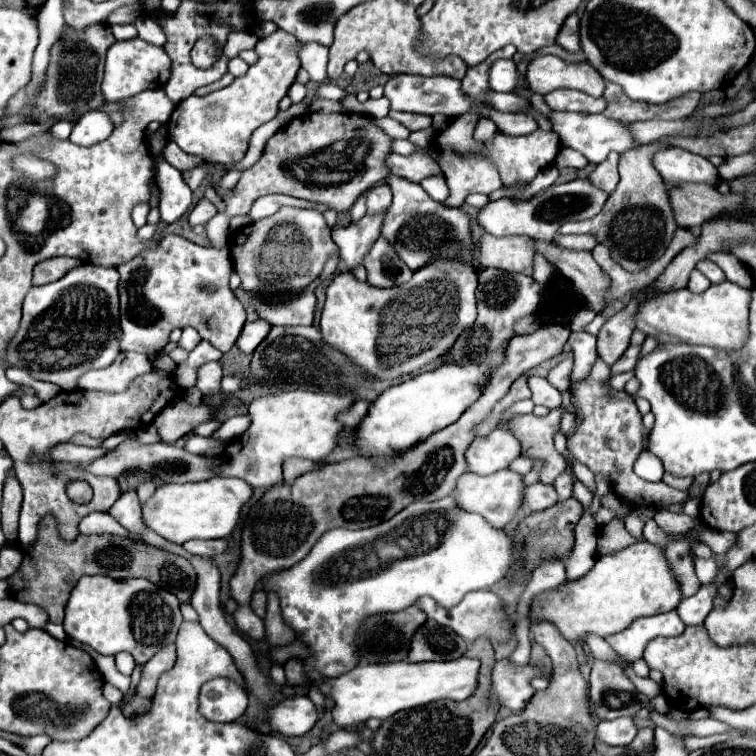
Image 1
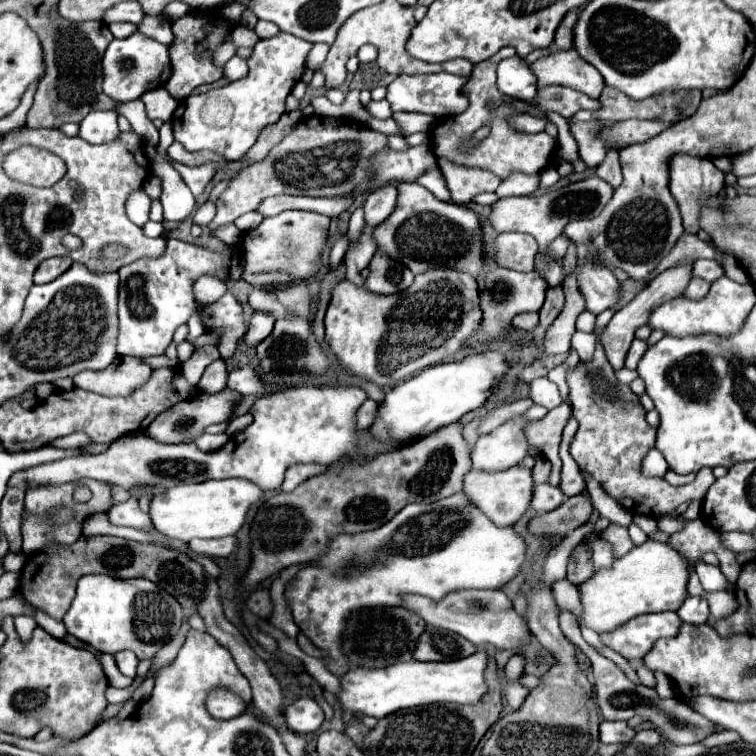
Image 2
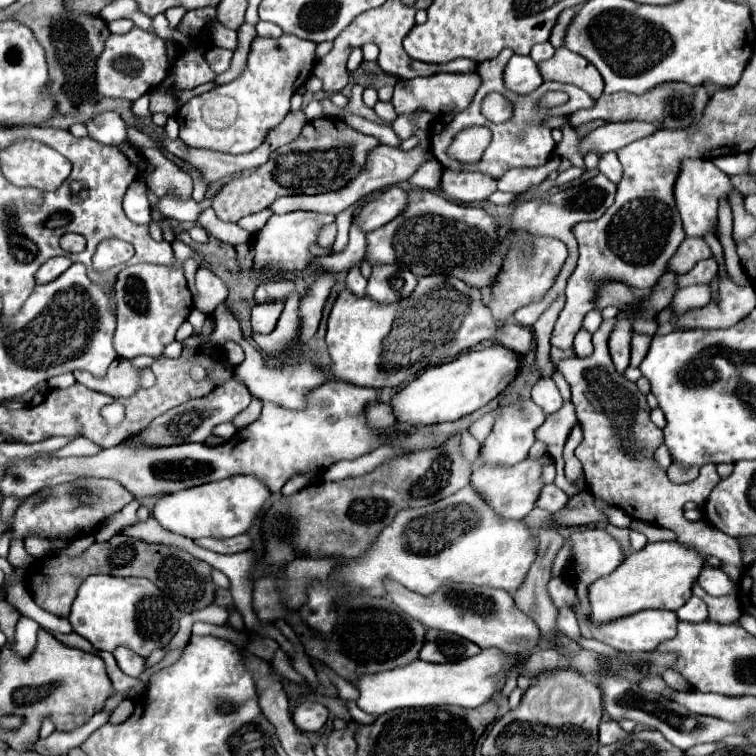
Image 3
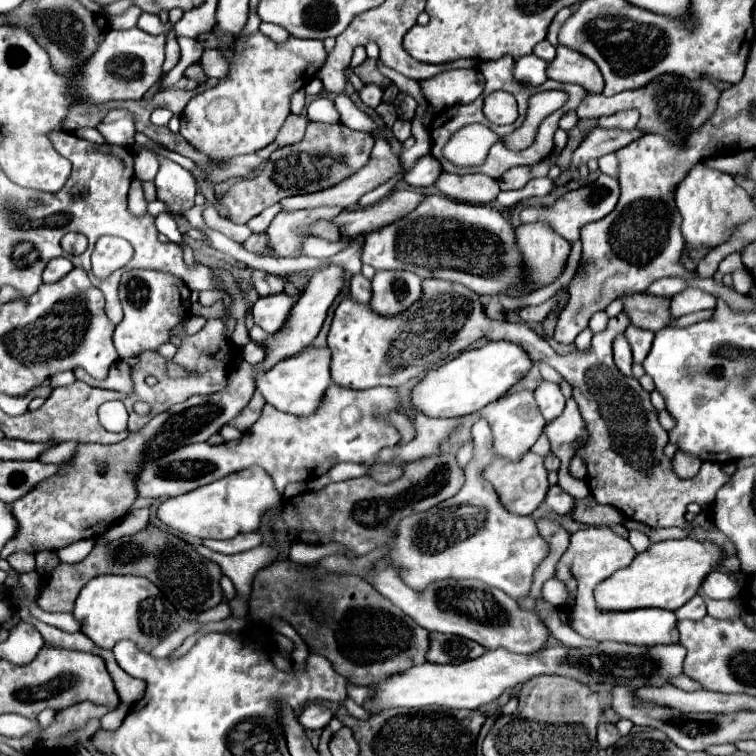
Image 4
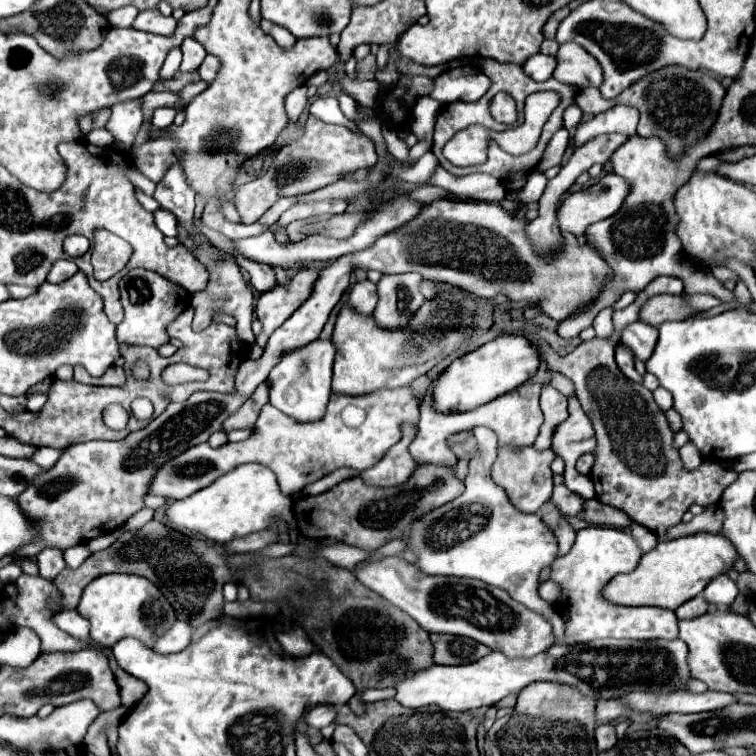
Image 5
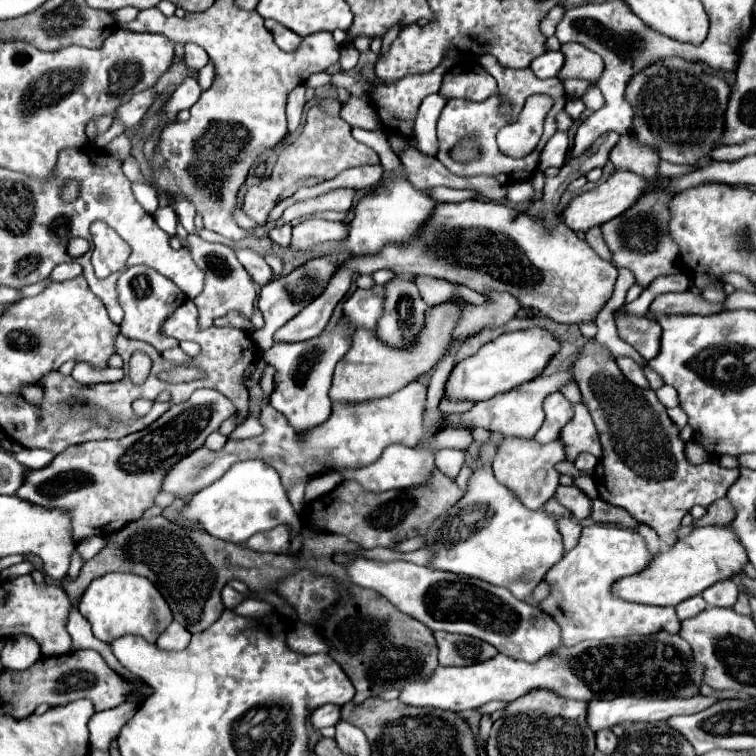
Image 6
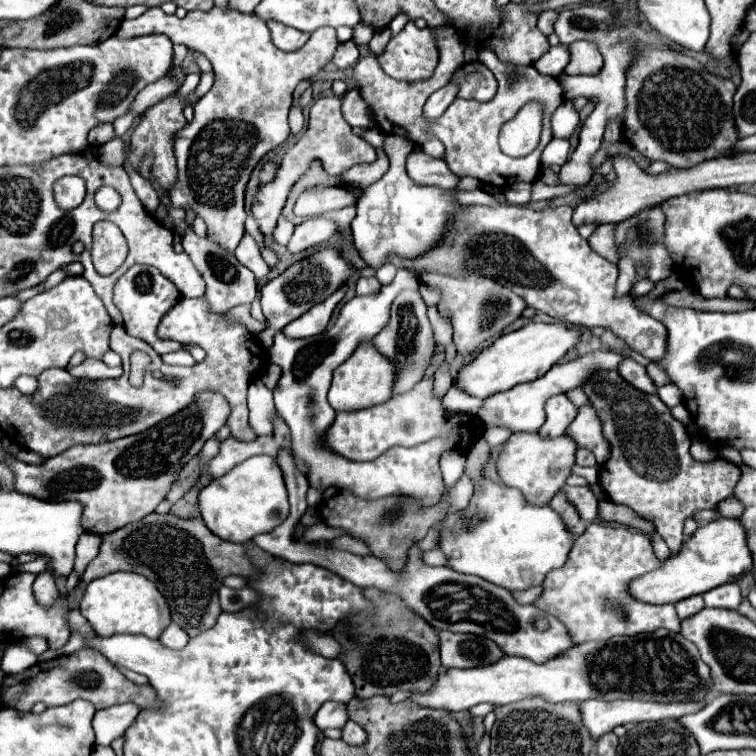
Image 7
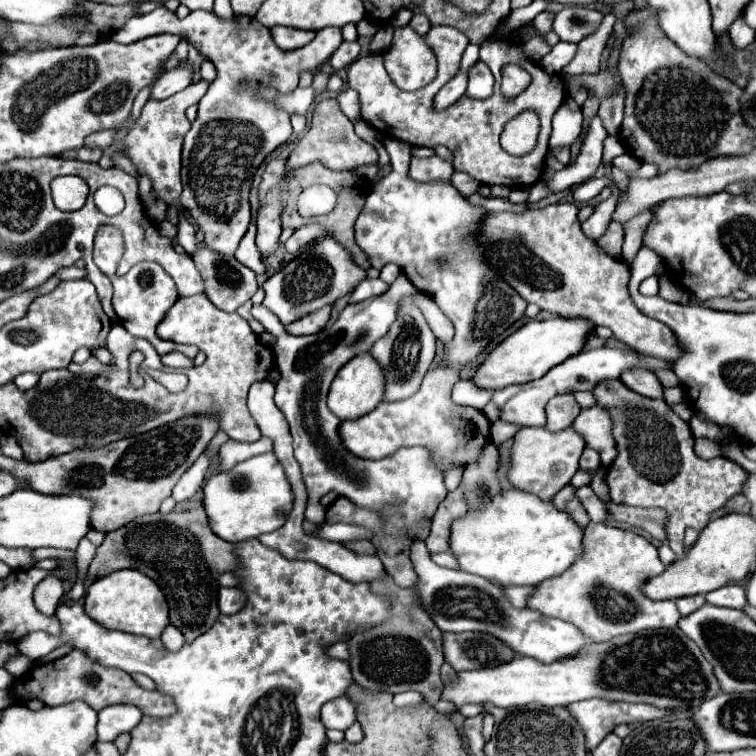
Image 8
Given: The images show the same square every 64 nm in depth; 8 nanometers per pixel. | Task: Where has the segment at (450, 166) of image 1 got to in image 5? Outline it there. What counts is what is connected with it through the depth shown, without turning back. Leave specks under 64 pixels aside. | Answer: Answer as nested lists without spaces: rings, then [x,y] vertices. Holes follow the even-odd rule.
[[[438,166],[434,170],[428,184],[442,186],[442,188],[450,190],[460,200],[484,200],[484,202],[496,202],[498,200],[500,202],[506,196],[506,188],[494,176],[472,174],[472,176],[456,178],[450,172],[446,172],[442,166]]]

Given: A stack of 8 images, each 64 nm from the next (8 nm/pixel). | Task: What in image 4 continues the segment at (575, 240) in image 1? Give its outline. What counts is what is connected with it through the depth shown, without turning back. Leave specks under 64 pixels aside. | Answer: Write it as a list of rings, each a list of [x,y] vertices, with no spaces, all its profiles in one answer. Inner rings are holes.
[[[546,222],[518,226],[518,246],[528,264],[528,280],[534,288],[554,282],[568,260],[570,244]]]

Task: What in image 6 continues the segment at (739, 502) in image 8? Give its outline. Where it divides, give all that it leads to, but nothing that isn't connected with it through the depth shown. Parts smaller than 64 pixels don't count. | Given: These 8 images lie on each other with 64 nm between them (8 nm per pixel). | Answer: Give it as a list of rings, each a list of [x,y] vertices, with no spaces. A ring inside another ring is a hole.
[[[722,498],[722,500],[716,500],[708,508],[708,514],[704,518],[696,520],[696,526],[702,526],[702,524],[704,526],[710,526],[710,524],[730,524],[734,520],[734,514],[736,514],[734,506],[726,498]]]

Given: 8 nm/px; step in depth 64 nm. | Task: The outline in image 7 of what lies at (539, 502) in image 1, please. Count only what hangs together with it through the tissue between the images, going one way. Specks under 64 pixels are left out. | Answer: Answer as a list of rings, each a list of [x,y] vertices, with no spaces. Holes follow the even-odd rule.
[[[564,486],[562,490],[568,494],[568,500],[576,506],[576,510],[580,510],[580,516],[586,522],[598,520],[598,498],[590,490],[590,486],[582,486],[582,488]]]

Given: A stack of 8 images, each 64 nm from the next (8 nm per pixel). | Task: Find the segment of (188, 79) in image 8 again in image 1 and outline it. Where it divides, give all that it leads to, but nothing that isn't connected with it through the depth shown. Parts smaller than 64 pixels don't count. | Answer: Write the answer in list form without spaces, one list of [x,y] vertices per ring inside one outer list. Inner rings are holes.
[[[88,112],[84,114],[76,124],[70,134],[70,140],[80,144],[80,146],[92,146],[98,142],[104,142],[114,130],[114,122],[106,112]]]

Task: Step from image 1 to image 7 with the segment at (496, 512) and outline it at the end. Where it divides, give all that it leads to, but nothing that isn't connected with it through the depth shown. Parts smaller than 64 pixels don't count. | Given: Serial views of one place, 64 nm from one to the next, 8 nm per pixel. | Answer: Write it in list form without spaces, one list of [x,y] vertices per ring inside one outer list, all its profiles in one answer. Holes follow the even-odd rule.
[[[516,432],[510,436],[498,458],[500,480],[506,486],[518,488],[530,502],[536,502],[538,506],[548,504],[572,474],[572,468],[576,464],[576,450],[578,444],[568,434],[562,434],[558,438],[544,438],[538,432]]]

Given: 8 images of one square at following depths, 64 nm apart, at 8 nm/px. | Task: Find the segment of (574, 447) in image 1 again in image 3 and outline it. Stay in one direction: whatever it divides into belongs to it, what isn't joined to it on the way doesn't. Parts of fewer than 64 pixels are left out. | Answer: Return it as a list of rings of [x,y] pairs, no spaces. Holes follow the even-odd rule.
[[[610,318],[606,322],[602,322],[602,326],[598,328],[598,332],[594,332],[594,338],[592,338],[592,344],[594,344],[594,352],[586,358],[580,358],[580,356],[572,356],[572,358],[564,358],[564,360],[558,360],[556,362],[556,368],[564,374],[566,382],[570,384],[572,388],[572,402],[576,406],[576,416],[578,416],[578,422],[582,426],[582,432],[584,432],[584,440],[582,444],[576,448],[576,458],[582,462],[584,466],[584,474],[586,474],[586,484],[590,488],[590,492],[594,496],[598,496],[600,500],[604,500],[606,504],[612,504],[620,510],[624,510],[630,518],[634,520],[644,520],[648,524],[656,524],[656,526],[662,526],[662,528],[672,528],[676,534],[678,534],[678,542],[682,544],[690,544],[692,548],[696,548],[700,554],[706,554],[706,556],[715,556],[722,562],[721,569],[735,582],[740,581],[741,576],[744,573],[744,566],[742,563],[742,554],[740,554],[740,544],[736,538],[732,536],[726,536],[724,532],[716,530],[712,524],[708,522],[688,522],[684,518],[684,504],[688,500],[692,502],[698,502],[698,504],[704,504],[707,501],[712,488],[722,480],[716,472],[716,466],[714,464],[704,464],[700,468],[700,476],[692,482],[686,482],[686,484],[674,484],[668,476],[666,476],[666,470],[658,468],[656,464],[656,448],[664,442],[664,434],[662,430],[650,420],[650,406],[646,404],[646,394],[642,394],[638,390],[638,386],[630,380],[626,380],[624,376],[620,376],[616,370],[614,370],[614,364],[612,364],[612,358],[610,358],[610,352],[608,352],[608,338],[610,338],[610,332],[614,330],[616,326],[616,318]]]

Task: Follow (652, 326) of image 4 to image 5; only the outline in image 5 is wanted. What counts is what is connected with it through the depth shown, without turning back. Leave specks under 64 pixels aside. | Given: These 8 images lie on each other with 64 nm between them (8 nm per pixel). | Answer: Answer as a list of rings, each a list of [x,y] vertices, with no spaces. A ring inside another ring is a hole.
[[[660,294],[660,296],[652,296],[644,304],[644,310],[640,312],[640,320],[652,326],[660,326],[666,320],[684,320],[694,314],[698,314],[698,310],[684,306],[684,296]]]

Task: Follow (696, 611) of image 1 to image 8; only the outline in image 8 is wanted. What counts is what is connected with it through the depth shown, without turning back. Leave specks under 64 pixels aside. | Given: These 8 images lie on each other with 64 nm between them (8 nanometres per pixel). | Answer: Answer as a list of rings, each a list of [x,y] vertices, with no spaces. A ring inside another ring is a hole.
[[[684,596],[684,598],[678,598],[678,600],[676,600],[676,606],[678,606],[680,616],[688,616],[688,614],[692,614],[694,610],[698,610],[704,602],[706,602],[704,596]]]

